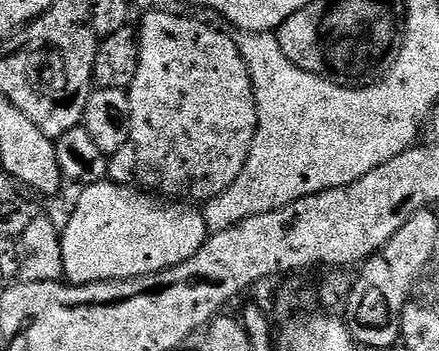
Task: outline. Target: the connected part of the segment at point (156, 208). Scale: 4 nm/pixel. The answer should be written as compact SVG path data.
M108 179L94 185L86 185L78 193L81 194L77 197L77 206L74 207L73 214L70 215L65 229L63 225L63 232L61 233L61 254L63 255L63 271L65 272L64 280L70 285L90 285L100 281L126 281L127 279L161 273L165 269L175 267L179 263L187 263L187 259L191 259L191 255L195 255L195 251L199 251L199 247L203 247L203 243L211 235L205 222L204 212L193 203L182 203L177 199L162 199L160 196L148 191L142 191L127 185L115 185Z

